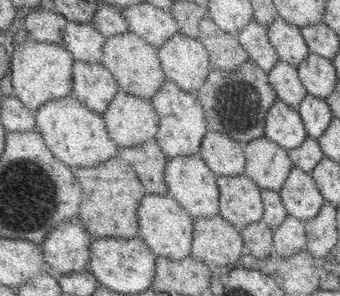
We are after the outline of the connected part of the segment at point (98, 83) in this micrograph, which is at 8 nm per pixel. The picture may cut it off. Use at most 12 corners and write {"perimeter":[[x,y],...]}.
{"perimeter":[[76,60],[72,92],[102,114],[121,91],[102,63]]}

